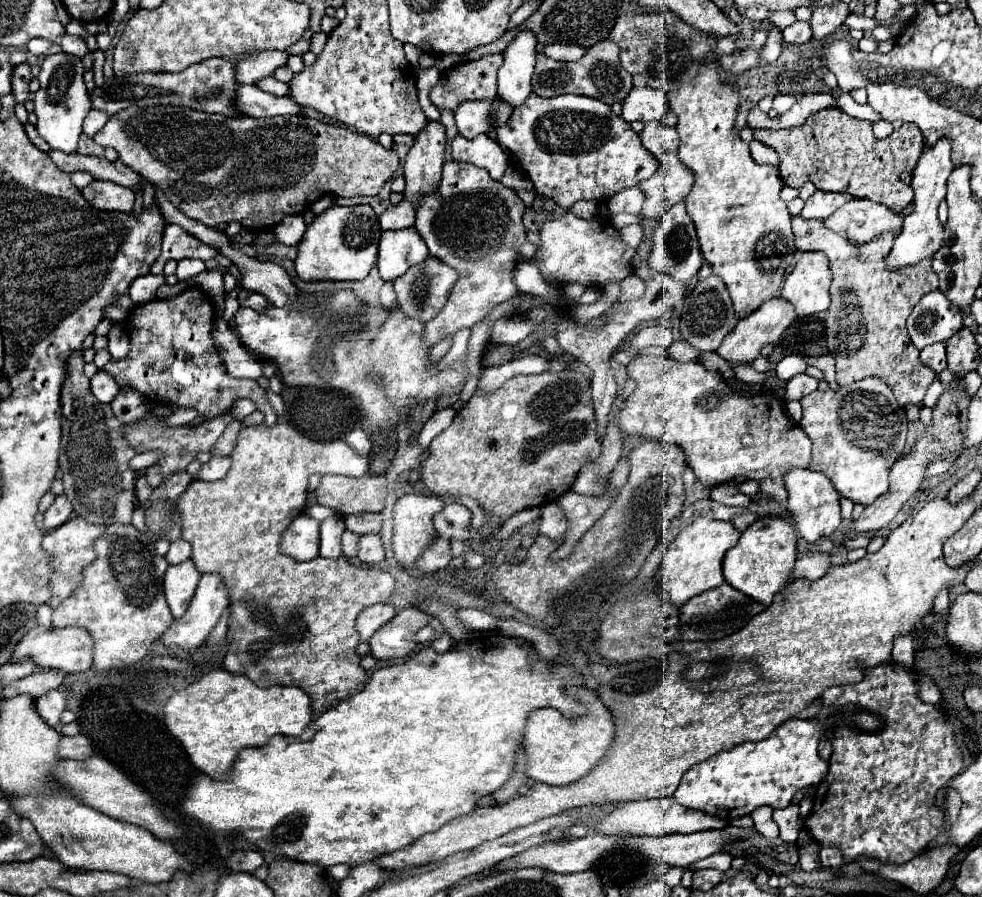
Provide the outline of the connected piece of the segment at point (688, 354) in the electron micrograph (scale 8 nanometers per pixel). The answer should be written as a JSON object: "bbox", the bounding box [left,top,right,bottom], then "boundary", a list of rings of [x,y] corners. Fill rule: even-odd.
{"bbox":[670,340,700,362],"boundary":[[[676,340],[670,346],[670,356],[680,362],[690,362],[690,360],[696,360],[700,354],[694,352],[694,348],[690,348],[690,344],[686,340]]]}

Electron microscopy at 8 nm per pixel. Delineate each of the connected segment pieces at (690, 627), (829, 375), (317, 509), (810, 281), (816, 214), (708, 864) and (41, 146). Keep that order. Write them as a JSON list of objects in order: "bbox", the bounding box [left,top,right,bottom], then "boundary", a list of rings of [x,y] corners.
[{"bbox":[682,584,764,640],"boundary":[[[722,584],[720,588],[714,588],[710,592],[702,592],[694,598],[690,598],[682,606],[682,640],[718,640],[724,636],[730,636],[744,628],[756,614],[764,610],[762,604],[752,600],[750,596],[744,596],[730,584]]]},{"bbox":[802,354,836,390],"boundary":[[[826,354],[826,356],[818,356],[818,358],[812,358],[812,356],[802,356],[806,360],[806,364],[812,364],[812,366],[818,366],[822,372],[824,372],[824,380],[830,384],[830,388],[834,390],[836,380],[834,380],[834,356]]]},{"bbox":[306,504,336,520],"boundary":[[[314,504],[314,506],[306,508],[306,512],[308,512],[312,518],[316,518],[316,520],[326,520],[326,518],[330,518],[330,516],[336,514],[334,508],[324,508],[324,506],[320,506],[320,504]]]},{"bbox":[782,252,832,316],"boundary":[[[802,252],[794,270],[786,276],[782,298],[790,300],[798,316],[826,312],[830,306],[832,272],[824,252]]]},{"bbox":[802,190,854,218],"boundary":[[[816,190],[808,200],[806,206],[802,210],[802,218],[828,218],[830,214],[834,214],[838,208],[842,208],[844,204],[848,204],[850,200],[854,200],[848,194],[834,194],[834,192],[824,192],[824,190]]]},{"bbox":[688,852,732,872],"boundary":[[[718,852],[718,854],[712,854],[712,856],[704,858],[704,860],[698,860],[698,862],[690,864],[688,870],[694,872],[694,870],[712,868],[712,866],[716,866],[718,870],[728,870],[728,868],[730,868],[730,862],[732,862],[732,854],[728,854],[728,852]]]},{"bbox":[24,122,50,152],"boundary":[[[26,122],[24,124],[24,128],[26,128],[26,134],[28,134],[28,138],[30,138],[30,142],[38,148],[38,150],[42,150],[42,152],[50,152],[50,146],[36,134],[36,130],[34,130],[34,126],[30,124],[30,122]]]}]

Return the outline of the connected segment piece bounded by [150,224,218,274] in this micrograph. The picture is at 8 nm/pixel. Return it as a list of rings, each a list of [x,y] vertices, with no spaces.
[[[168,224],[164,230],[164,238],[162,238],[162,254],[160,254],[158,262],[154,262],[150,272],[162,274],[164,264],[168,260],[184,260],[184,258],[210,260],[216,256],[218,256],[216,248],[204,244],[202,240],[198,240],[196,236],[192,236],[190,232],[186,232],[178,224]]]

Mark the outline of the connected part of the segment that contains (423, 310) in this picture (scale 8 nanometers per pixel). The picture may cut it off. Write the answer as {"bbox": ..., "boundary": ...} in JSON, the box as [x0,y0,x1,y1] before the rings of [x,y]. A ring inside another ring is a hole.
{"bbox":[394,256,458,322],"boundary":[[[430,256],[424,262],[412,266],[398,280],[394,280],[394,292],[396,292],[398,304],[406,312],[406,316],[414,316],[422,322],[428,322],[444,308],[446,298],[448,298],[452,286],[456,284],[456,280],[458,280],[458,274],[448,264],[442,264],[438,258]]]}

